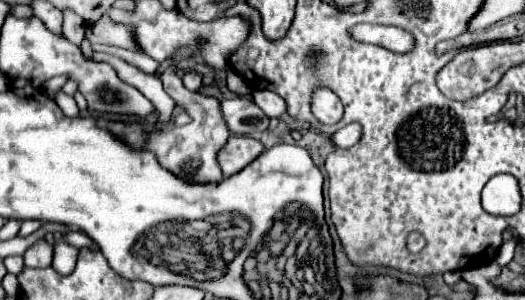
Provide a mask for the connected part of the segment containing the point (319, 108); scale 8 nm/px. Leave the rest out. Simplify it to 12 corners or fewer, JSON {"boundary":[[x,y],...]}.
{"boundary":[[315,87],[311,111],[323,125],[343,117],[344,107],[329,87]]}

